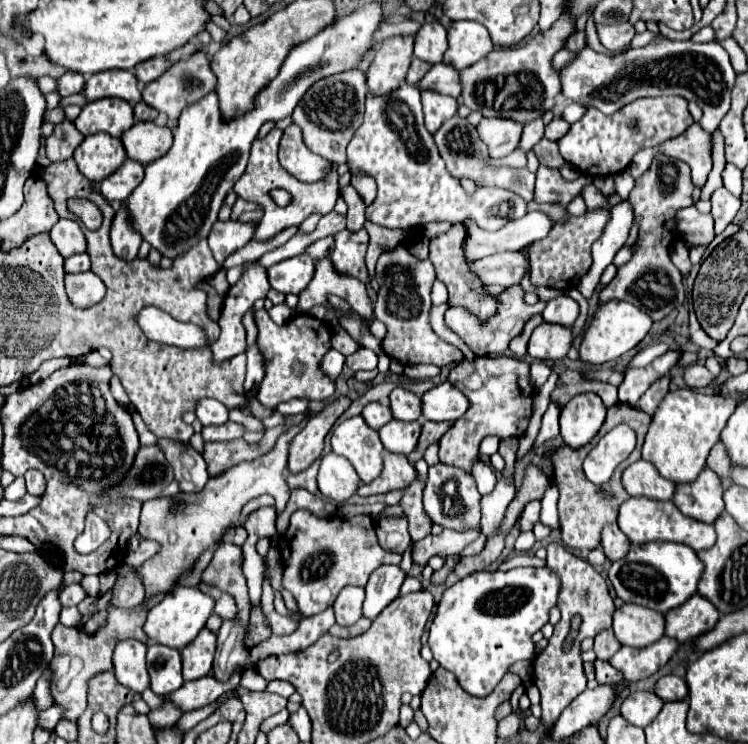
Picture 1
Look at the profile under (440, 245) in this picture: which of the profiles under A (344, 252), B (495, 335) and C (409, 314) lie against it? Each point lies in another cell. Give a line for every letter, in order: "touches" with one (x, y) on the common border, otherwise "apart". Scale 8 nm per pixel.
A: apart
B: touches (474, 315)
C: touches (433, 267)

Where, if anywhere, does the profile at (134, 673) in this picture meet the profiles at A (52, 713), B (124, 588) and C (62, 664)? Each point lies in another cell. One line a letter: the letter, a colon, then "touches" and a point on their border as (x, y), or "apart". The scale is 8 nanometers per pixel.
A: apart
B: apart
C: touches (124, 639)

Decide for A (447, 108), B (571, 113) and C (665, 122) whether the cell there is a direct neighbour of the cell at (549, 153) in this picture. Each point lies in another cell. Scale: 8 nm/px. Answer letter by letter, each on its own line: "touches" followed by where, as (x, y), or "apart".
A: apart
B: apart
C: touches (560, 153)

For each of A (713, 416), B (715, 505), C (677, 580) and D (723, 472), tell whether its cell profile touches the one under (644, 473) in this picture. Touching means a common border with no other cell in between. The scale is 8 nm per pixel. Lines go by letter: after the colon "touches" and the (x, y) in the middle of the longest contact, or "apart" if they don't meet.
A: touches (657, 470)
B: touches (674, 491)
C: apart
D: apart

